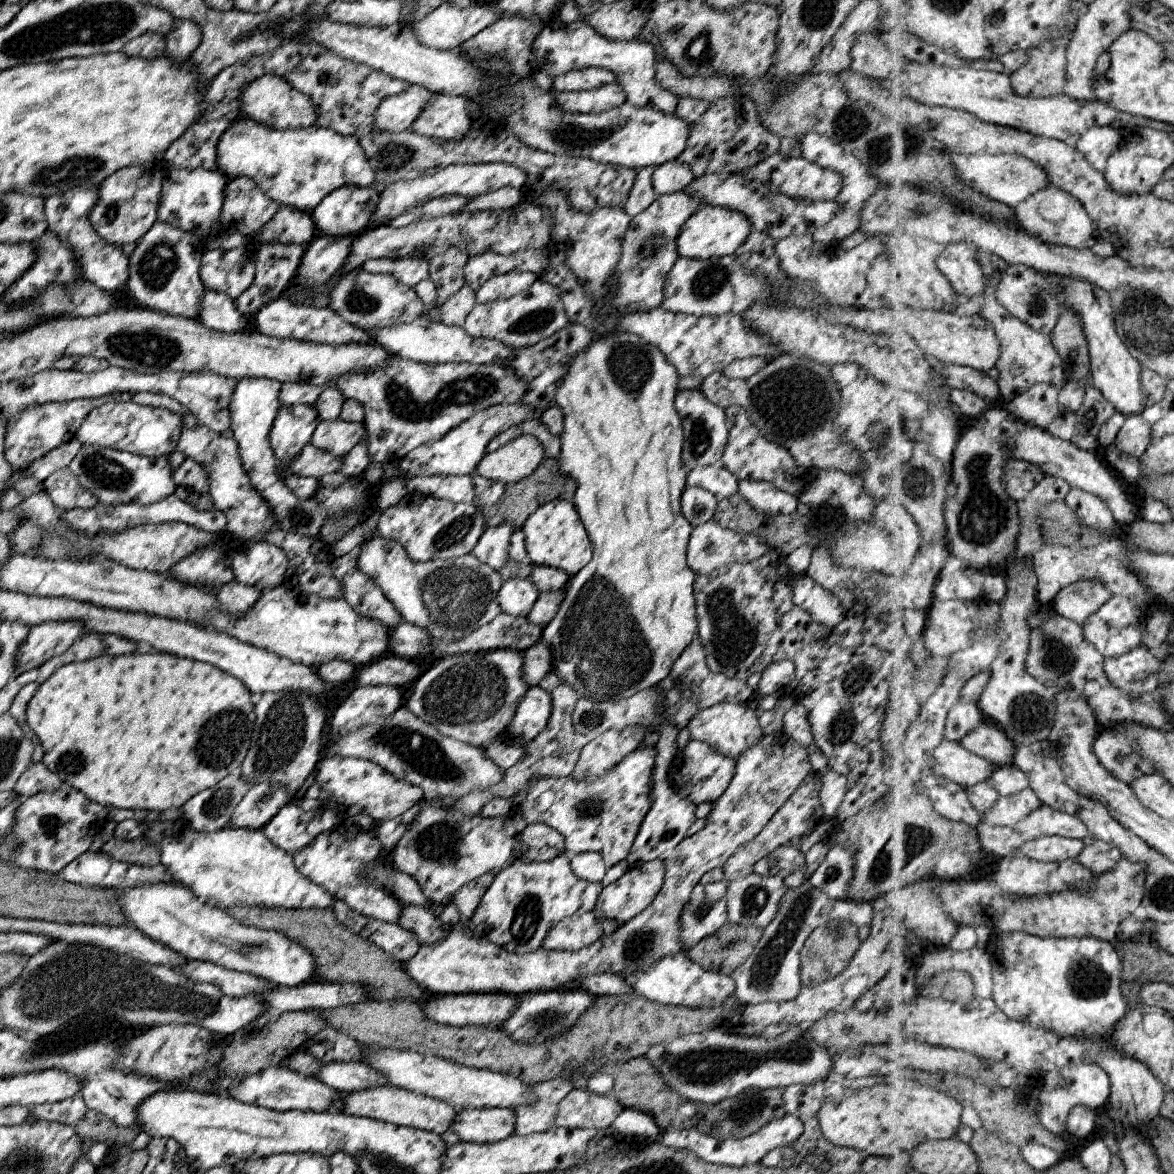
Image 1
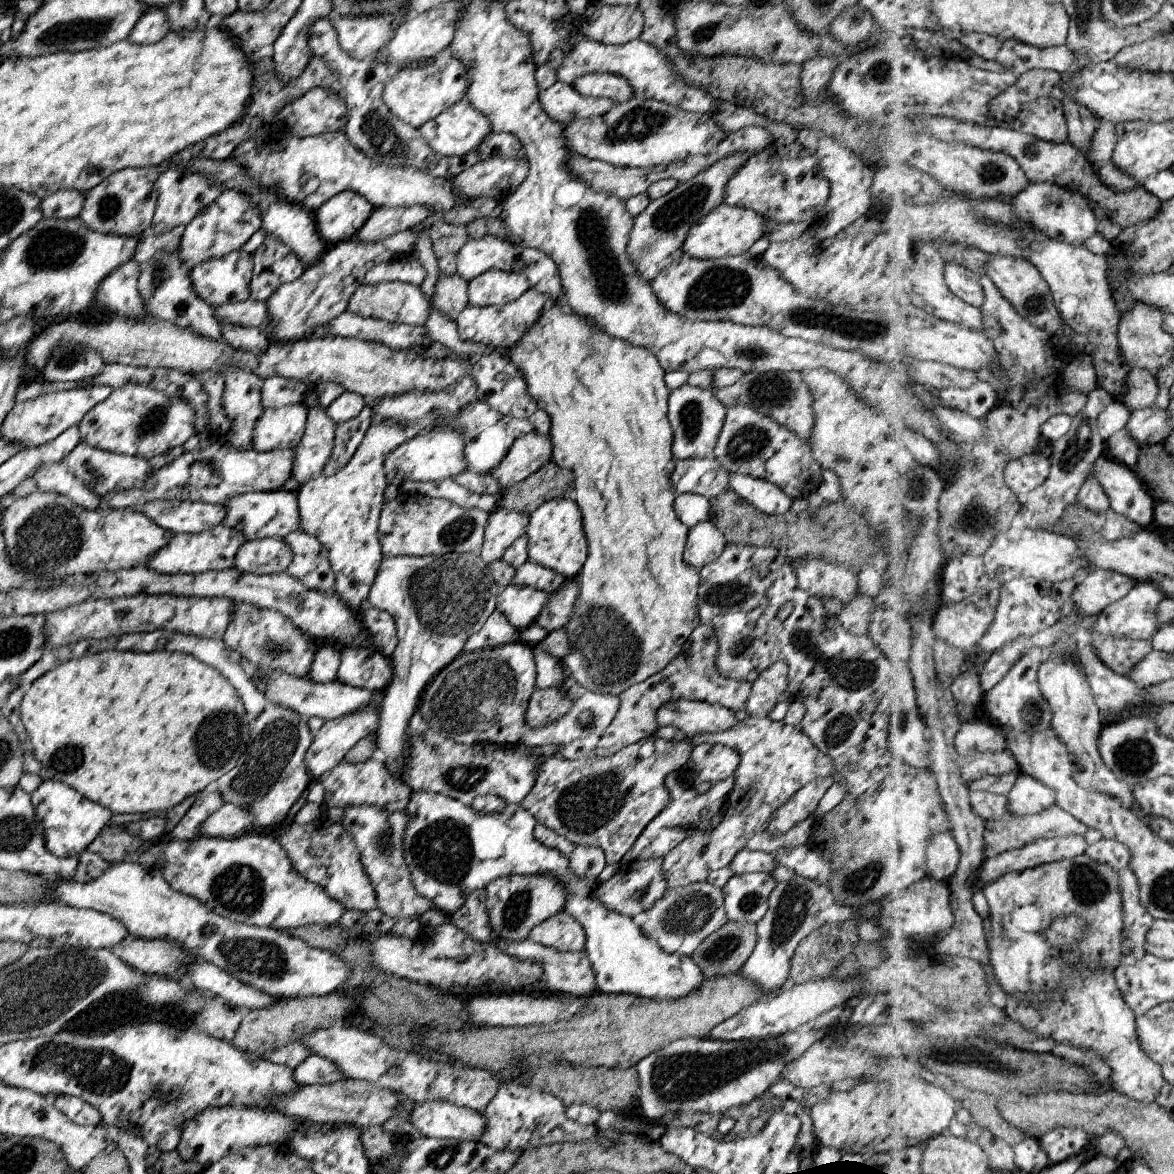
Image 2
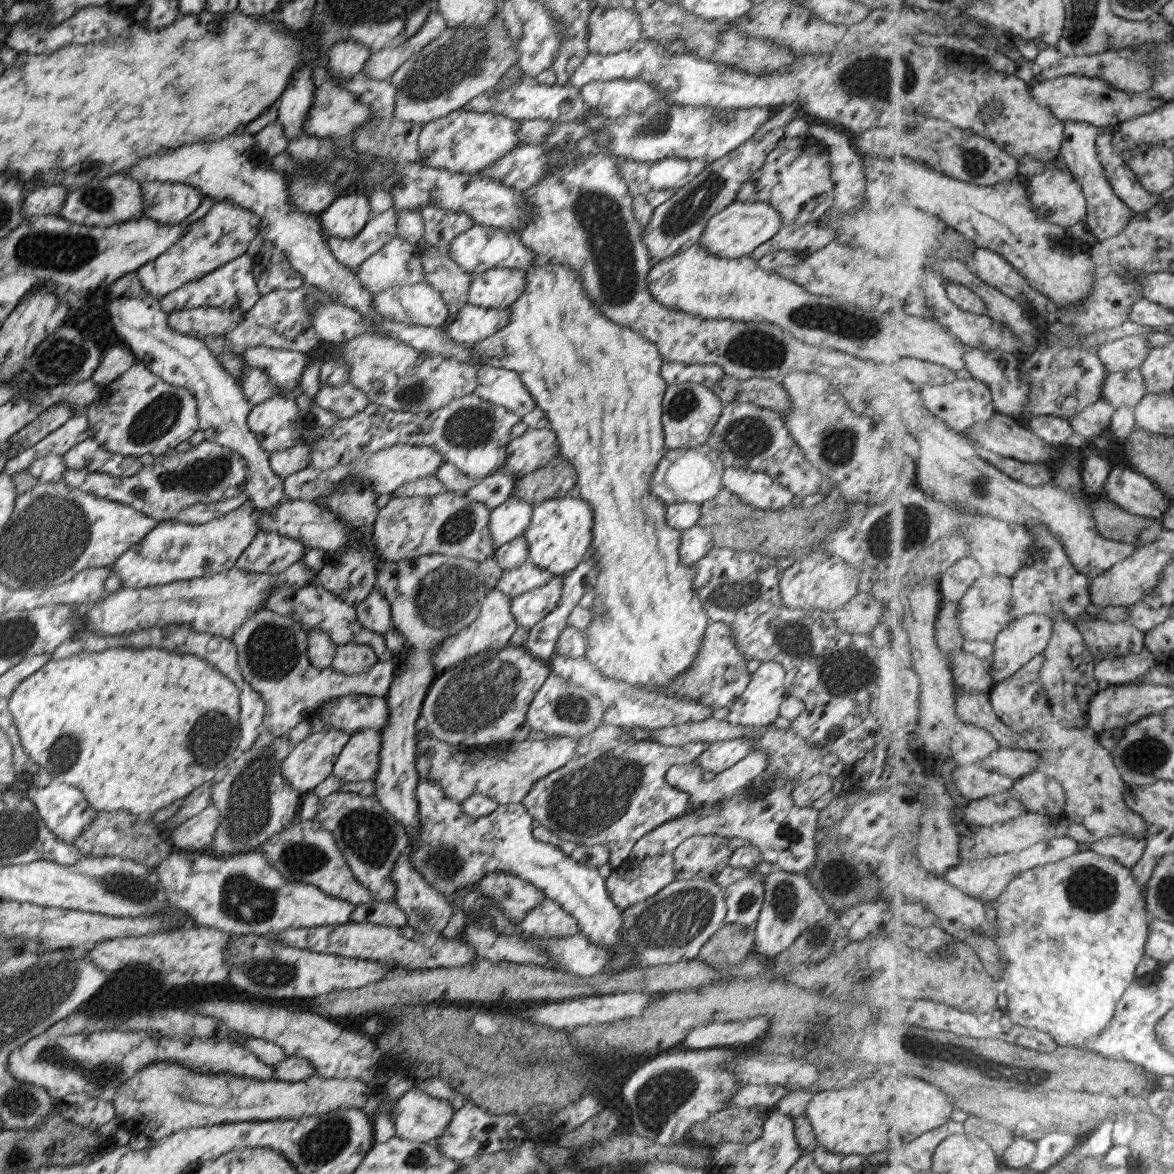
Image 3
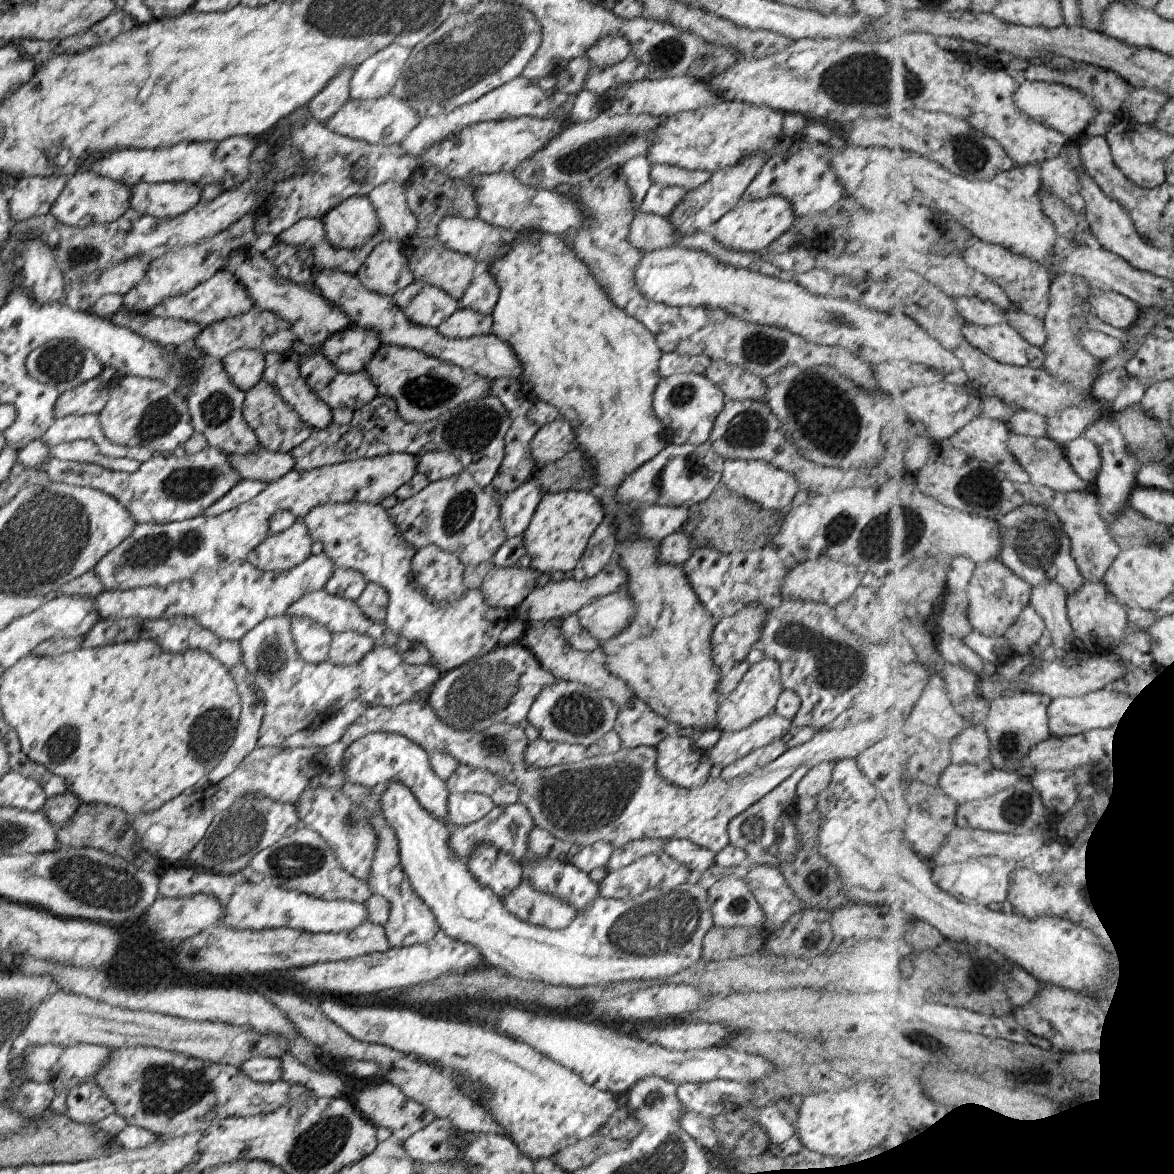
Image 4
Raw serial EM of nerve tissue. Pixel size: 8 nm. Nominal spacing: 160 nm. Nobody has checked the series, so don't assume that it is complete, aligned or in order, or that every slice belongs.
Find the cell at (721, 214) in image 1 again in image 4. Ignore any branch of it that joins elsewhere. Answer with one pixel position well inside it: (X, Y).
(749, 227)

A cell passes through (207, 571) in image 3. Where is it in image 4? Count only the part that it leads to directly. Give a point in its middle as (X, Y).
(154, 554)

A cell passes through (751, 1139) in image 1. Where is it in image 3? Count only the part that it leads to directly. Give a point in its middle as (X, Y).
(764, 1162)

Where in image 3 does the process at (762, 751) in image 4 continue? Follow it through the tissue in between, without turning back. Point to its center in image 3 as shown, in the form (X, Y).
(785, 835)

